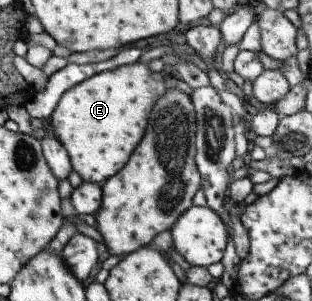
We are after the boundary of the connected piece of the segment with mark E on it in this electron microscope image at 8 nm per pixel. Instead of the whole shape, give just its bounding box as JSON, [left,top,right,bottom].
[49,60,165,185]

